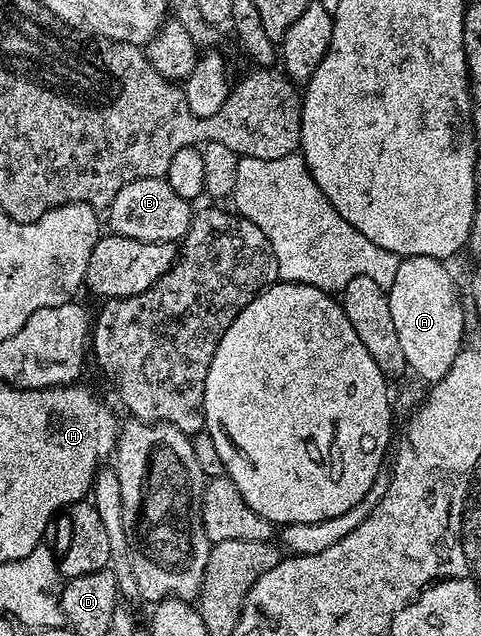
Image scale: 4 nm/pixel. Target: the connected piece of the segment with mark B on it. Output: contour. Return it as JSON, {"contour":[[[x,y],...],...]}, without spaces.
{"contour":[[[145,178],[126,184],[107,207],[109,229],[128,239],[144,240],[145,243],[178,242],[186,237],[194,215],[191,203],[176,196],[171,185],[163,178]]]}

